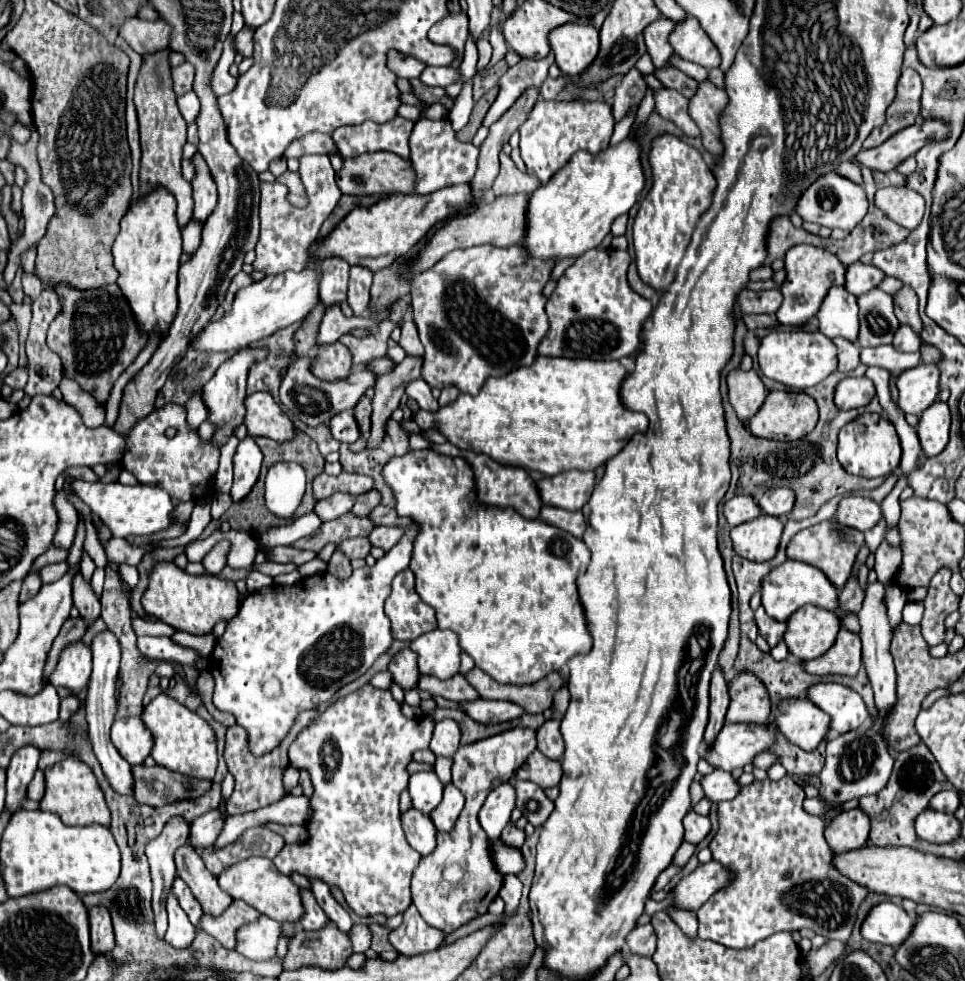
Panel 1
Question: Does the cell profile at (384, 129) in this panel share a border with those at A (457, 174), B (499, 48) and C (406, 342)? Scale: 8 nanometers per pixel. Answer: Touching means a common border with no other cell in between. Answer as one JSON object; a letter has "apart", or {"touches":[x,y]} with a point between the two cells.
{"A":{"touches":[408,141]},"B":"apart","C":"apart"}

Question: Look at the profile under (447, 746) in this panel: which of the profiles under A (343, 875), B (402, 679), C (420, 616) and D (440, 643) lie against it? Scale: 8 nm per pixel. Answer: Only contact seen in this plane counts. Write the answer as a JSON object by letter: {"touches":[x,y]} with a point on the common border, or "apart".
{"A":{"touches":[430,735]},"B":"apart","C":"apart","D":"apart"}

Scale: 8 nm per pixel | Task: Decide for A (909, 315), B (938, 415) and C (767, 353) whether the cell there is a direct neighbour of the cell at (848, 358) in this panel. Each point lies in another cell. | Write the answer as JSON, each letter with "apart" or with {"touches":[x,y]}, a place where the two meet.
{"A":"apart","B":"apart","C":{"touches":[836,347]}}

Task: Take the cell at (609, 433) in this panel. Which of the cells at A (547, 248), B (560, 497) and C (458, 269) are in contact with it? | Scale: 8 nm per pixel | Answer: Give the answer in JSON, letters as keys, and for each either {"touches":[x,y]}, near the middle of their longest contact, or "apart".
{"A":"apart","B":{"touches":[571,469]},"C":{"touches":[499,376]}}

